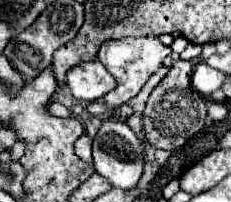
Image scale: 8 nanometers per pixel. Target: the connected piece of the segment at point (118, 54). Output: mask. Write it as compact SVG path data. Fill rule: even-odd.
M143 36L127 37L121 38L121 40L109 40L109 42L105 42L105 44L99 48L97 58L99 58L101 64L111 72L111 76L117 80L115 90L111 90L111 92L103 98L105 106L107 106L107 108L117 108L117 106L121 106L123 102L135 98L135 96L141 92L143 84L149 80L149 76L159 70L161 62L163 62L166 57L170 56L170 54L170 47L162 44L158 38ZM151 56L155 56L157 68L151 66Z

